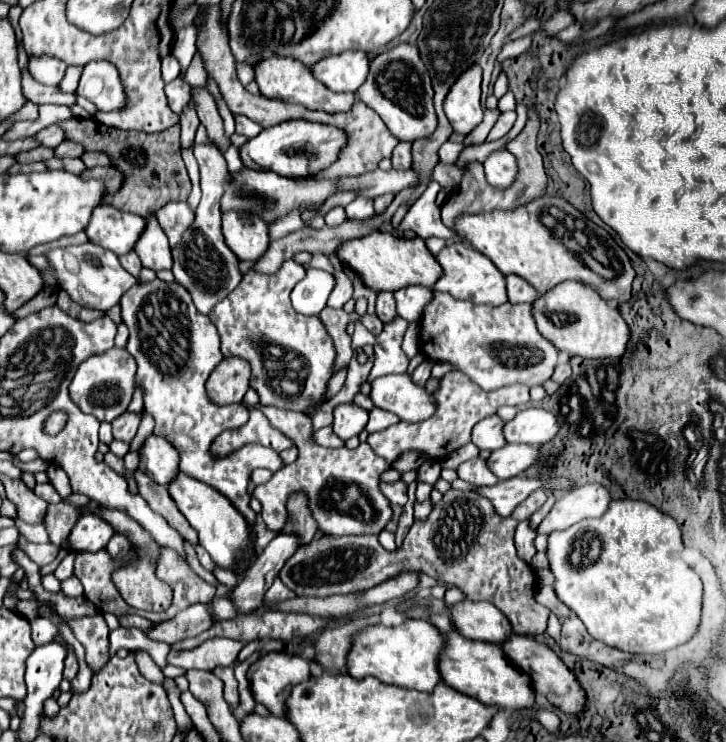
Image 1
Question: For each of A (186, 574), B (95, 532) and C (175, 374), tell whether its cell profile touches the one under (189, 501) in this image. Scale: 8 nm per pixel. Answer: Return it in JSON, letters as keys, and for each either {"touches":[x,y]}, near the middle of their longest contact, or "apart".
{"A":"apart","B":"apart","C":{"touches":[220,493]}}

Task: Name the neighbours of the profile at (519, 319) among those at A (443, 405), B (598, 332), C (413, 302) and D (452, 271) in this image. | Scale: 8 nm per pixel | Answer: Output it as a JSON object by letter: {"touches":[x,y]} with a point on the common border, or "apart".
{"A":{"touches":[485,389]},"B":{"touches":[541,333]},"C":{"touches":[427,305]},"D":{"touches":[468,300]}}

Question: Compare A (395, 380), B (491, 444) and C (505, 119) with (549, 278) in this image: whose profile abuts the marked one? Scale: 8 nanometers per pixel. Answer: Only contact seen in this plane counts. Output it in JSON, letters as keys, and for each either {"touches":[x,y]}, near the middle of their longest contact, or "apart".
{"A":"apart","B":"apart","C":"apart"}

